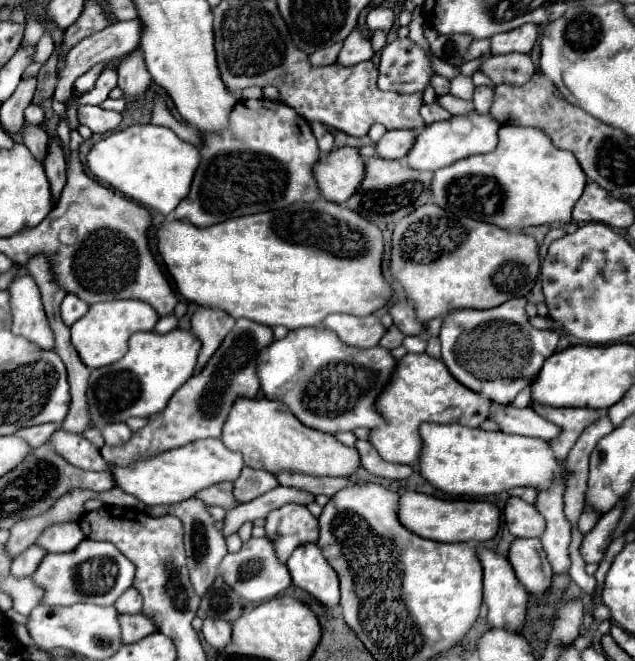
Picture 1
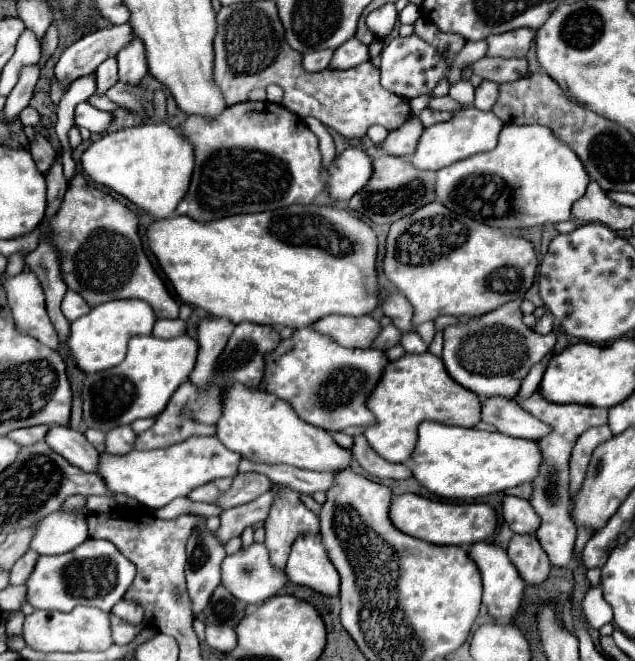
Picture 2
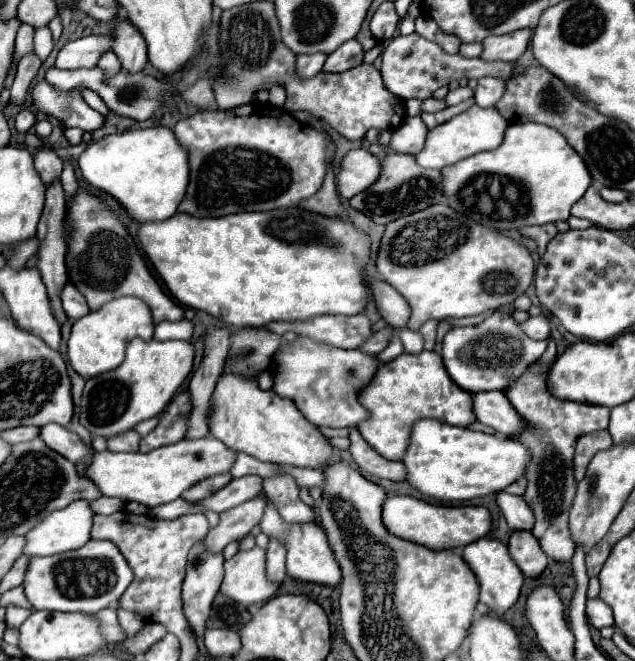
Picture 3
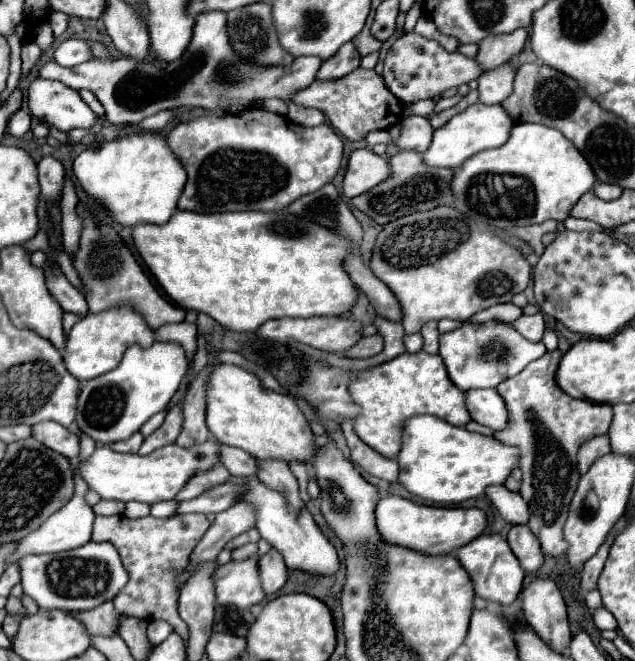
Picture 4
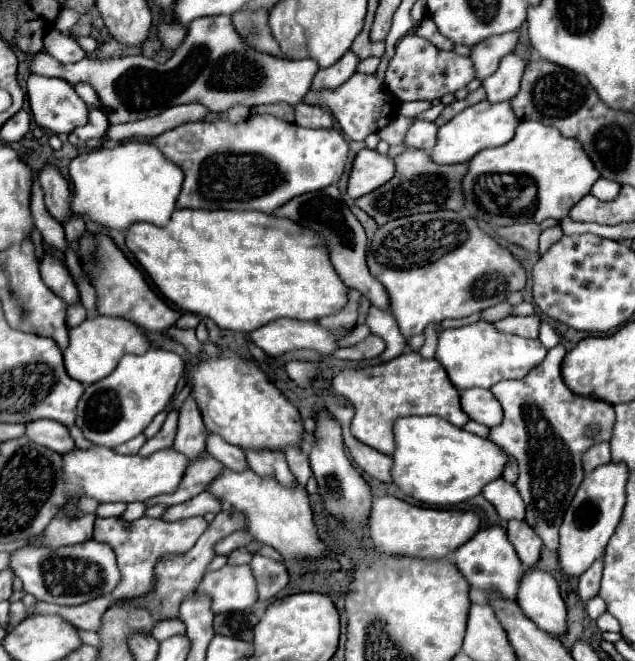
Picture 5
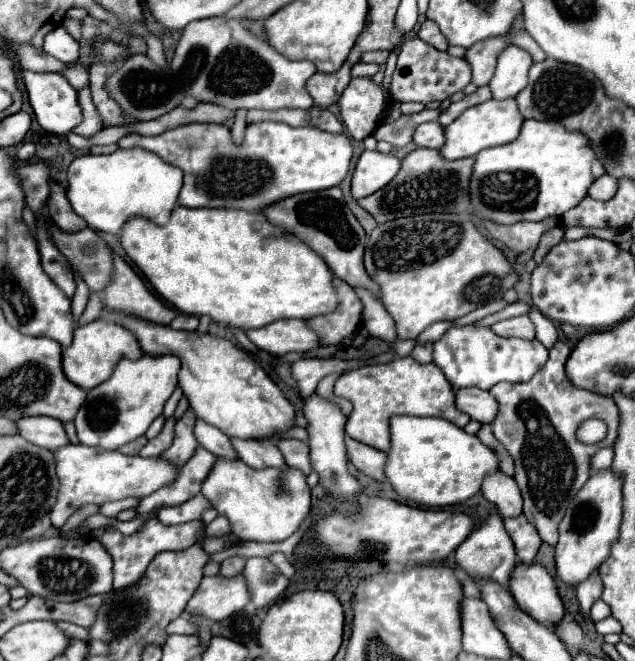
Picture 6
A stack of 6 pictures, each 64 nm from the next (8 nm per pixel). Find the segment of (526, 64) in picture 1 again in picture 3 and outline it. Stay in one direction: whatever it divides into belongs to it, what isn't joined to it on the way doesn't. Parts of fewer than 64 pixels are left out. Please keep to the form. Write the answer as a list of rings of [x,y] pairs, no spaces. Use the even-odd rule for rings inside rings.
[[[410,34],[410,36],[396,36],[390,40],[388,48],[382,54],[380,72],[382,72],[384,86],[400,100],[412,100],[412,98],[426,100],[426,98],[432,98],[432,94],[438,88],[458,82],[462,78],[466,78],[466,80],[484,78],[484,76],[510,78],[514,72],[514,64],[510,64],[510,62],[492,64],[492,62],[484,62],[482,58],[464,58],[460,54],[448,54],[438,44],[426,40],[418,34]]]

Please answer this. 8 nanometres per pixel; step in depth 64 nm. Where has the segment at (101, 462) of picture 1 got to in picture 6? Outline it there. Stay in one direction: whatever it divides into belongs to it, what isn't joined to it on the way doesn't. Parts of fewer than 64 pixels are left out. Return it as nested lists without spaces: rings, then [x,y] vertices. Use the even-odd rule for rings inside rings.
[[[26,416],[24,420],[16,420],[14,422],[16,428],[20,428],[20,436],[24,436],[24,440],[40,446],[40,448],[48,448],[48,450],[58,450],[60,446],[68,444],[64,426],[60,420],[56,418],[46,418],[46,416]]]

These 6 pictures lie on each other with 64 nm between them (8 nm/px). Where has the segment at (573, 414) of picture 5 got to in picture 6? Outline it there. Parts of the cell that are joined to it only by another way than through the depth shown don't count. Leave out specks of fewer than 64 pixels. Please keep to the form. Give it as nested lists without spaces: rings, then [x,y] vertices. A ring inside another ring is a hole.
[[[558,340],[550,348],[548,362],[532,380],[520,384],[500,382],[490,388],[490,394],[498,400],[498,414],[492,422],[492,432],[514,460],[514,480],[524,498],[524,516],[550,546],[558,540],[558,524],[570,498],[574,498],[590,478],[592,456],[600,448],[612,446],[618,436],[618,408],[614,400],[592,390],[580,390],[568,380],[564,364],[570,352],[570,346],[564,340]],[[588,418],[598,418],[608,424],[608,436],[592,446],[576,440],[578,426]]]

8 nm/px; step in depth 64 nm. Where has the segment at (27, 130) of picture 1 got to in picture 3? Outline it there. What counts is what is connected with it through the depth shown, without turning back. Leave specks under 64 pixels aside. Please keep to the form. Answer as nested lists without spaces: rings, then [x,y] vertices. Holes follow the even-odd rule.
[[[40,150],[34,156],[34,164],[36,164],[36,170],[38,170],[38,174],[40,174],[46,188],[54,180],[58,180],[60,174],[62,174],[62,160],[52,150]]]

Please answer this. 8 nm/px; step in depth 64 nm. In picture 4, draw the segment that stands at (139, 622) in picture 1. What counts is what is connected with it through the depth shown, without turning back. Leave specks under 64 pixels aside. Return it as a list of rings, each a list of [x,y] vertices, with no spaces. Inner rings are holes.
[[[112,602],[100,604],[100,608],[92,608],[92,612],[70,612],[80,620],[90,634],[100,636],[114,636],[116,634],[116,610],[112,608]]]

